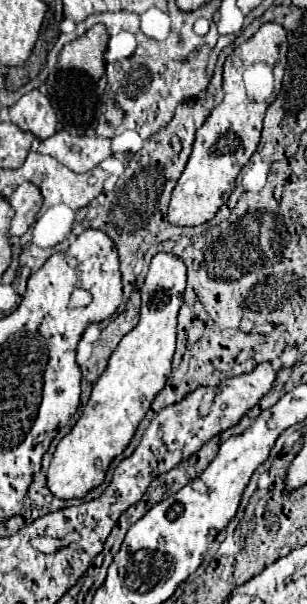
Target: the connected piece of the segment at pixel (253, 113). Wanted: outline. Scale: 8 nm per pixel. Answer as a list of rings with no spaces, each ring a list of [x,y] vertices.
[[[264,23],[248,41],[238,45],[226,57],[224,73],[222,73],[224,101],[210,111],[204,125],[196,131],[192,155],[186,163],[182,177],[178,179],[172,191],[172,199],[168,205],[168,221],[172,225],[180,225],[180,227],[202,225],[210,221],[218,213],[218,209],[228,201],[230,193],[234,191],[236,175],[250,161],[252,153],[258,147],[262,119],[264,119],[266,107],[270,105],[270,101],[264,101],[264,103],[248,101],[246,87],[242,83],[242,71],[256,61],[268,63],[274,69],[274,77],[276,77],[274,95],[276,95],[282,83],[284,69],[286,69],[286,49],[288,49],[288,43],[286,43],[284,27],[278,23]]]

